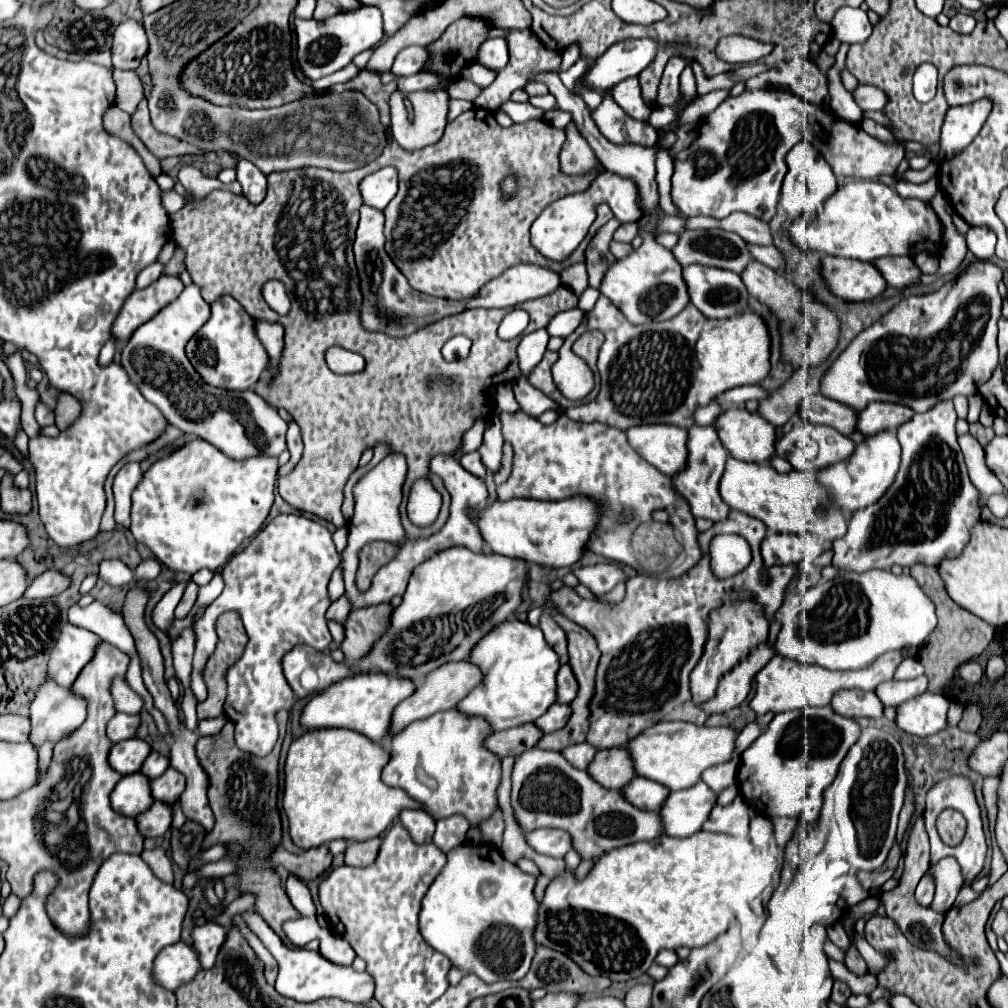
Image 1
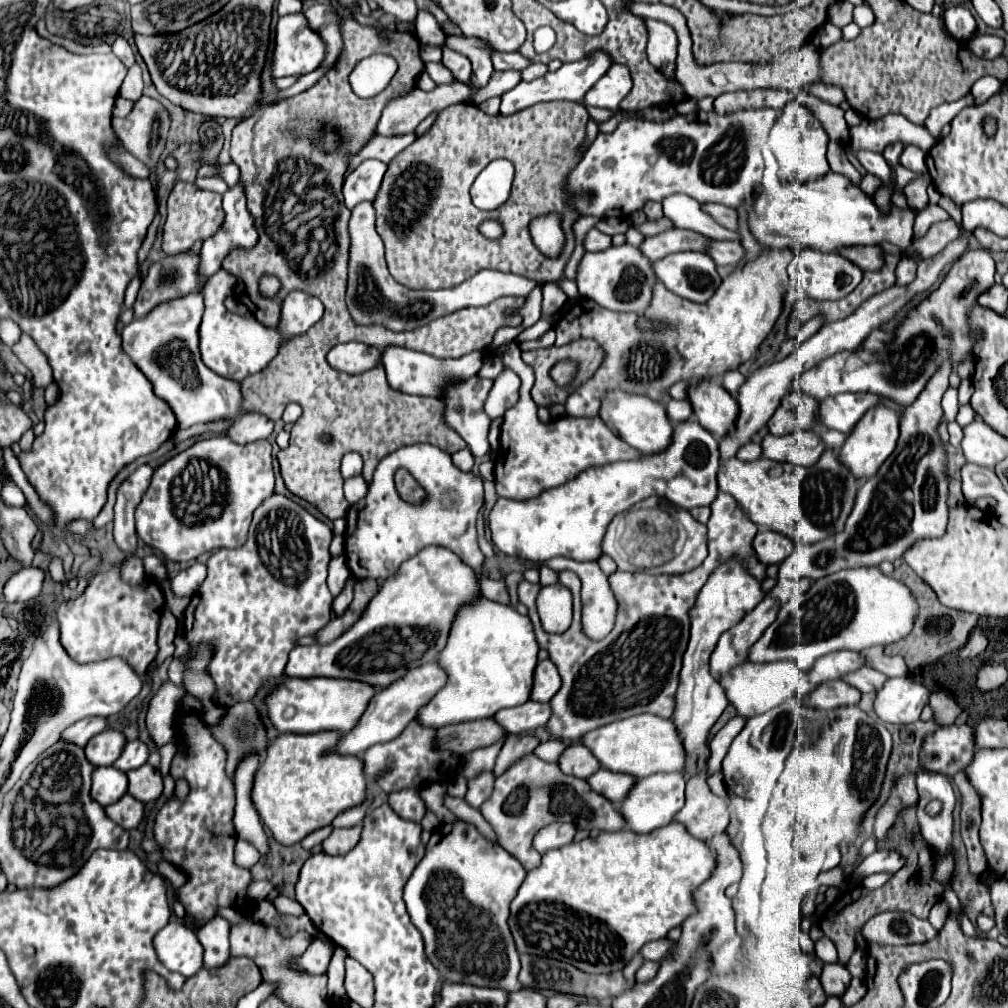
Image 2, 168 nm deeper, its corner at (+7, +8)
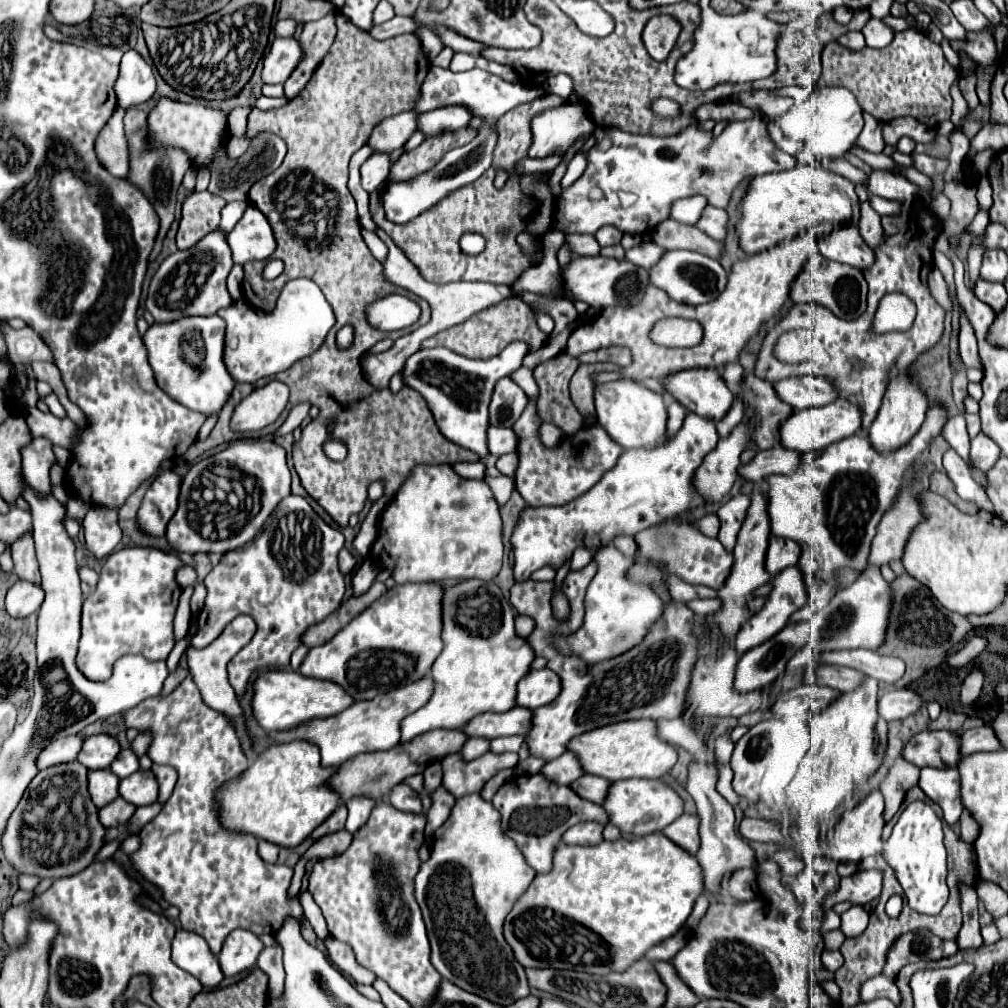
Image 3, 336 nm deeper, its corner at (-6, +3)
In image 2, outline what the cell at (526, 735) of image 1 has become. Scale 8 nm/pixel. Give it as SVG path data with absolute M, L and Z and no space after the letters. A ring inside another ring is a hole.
M472 720L466 724L452 724L438 728L436 744L442 750L468 754L478 748L492 746L506 736L506 730L496 720Z

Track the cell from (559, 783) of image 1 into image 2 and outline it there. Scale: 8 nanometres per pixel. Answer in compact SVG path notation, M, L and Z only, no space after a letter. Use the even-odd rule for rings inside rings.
M534 752L516 760L504 774L496 778L494 796L490 804L482 808L484 818L492 824L500 838L500 846L508 850L526 870L534 870L534 848L532 834L550 822L570 822L578 830L618 832L626 828L626 820L610 800L598 796L586 780L564 774L556 762L546 762Z

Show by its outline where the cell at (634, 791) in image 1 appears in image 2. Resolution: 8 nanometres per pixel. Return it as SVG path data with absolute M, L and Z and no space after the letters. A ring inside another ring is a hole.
M606 768L598 770L594 776L588 778L590 786L592 786L598 794L606 796L612 804L620 804L620 800L624 800L624 798L628 796L630 788L634 788L636 780L638 780L638 778L634 778L634 776L616 774L616 772L610 772L610 770L606 770Z

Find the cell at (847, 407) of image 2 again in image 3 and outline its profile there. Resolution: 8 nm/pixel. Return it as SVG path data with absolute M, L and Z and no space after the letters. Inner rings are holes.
M835 399L833 403L829 403L825 407L809 407L803 411L793 411L791 417L787 417L777 429L779 445L783 449L791 449L791 451L799 451L799 453L813 453L813 451L829 447L831 443L837 443L839 439L845 439L845 437L851 437L853 433L857 433L859 421L861 421L859 409L855 409L855 405L851 405L849 401L843 401L843 399Z

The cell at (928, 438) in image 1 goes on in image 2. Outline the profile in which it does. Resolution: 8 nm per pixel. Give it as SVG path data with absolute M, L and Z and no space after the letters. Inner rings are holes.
M944 364L942 372L936 372L934 378L930 378L930 384L926 384L926 388L922 390L922 394L918 396L918 400L914 400L912 406L904 406L900 410L900 438L898 438L898 446L896 450L888 456L886 464L882 464L882 468L876 472L876 476L872 476L868 482L864 482L856 494L856 502L854 508L846 520L846 526L842 532L836 532L834 536L828 536L816 544L796 544L794 554L780 564L780 572L778 572L778 584L766 594L766 598L762 600L762 604L758 604L758 608L754 608L754 612L748 612L740 624L736 624L734 628L730 628L728 632L724 632L718 640L716 650L712 652L710 658L710 674L716 680L722 680L730 674L730 670L734 666L740 666L748 660L750 648L756 644L756 640L762 636L762 632L772 624L772 620L778 614L778 608L788 602L792 588L798 583L800 578L807 577L812 581L828 576L830 572L838 572L844 568L858 568L858 566L880 566L880 562L884 560L898 560L904 556L904 552L910 548L910 544L918 542L918 540L926 540L926 538L940 538L946 534L946 526L948 526L948 452L944 448L944 442L938 434L938 424L942 420L942 406L940 400L944 396L944 392L948 390L948 376L952 372L950 364Z

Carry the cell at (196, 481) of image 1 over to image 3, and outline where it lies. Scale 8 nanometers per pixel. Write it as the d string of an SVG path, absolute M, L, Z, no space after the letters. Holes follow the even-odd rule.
M235 441L229 449L191 467L183 479L179 509L167 525L167 541L179 553L227 553L249 543L281 499L291 493L291 473L285 449L273 441Z

